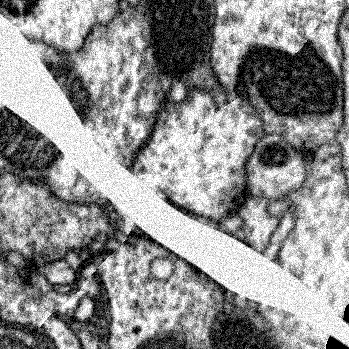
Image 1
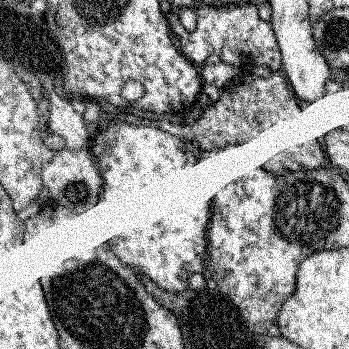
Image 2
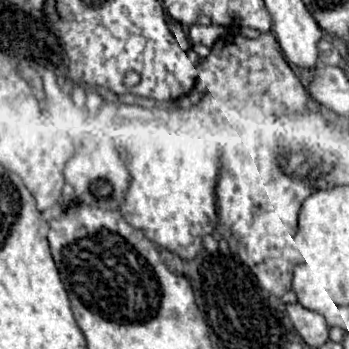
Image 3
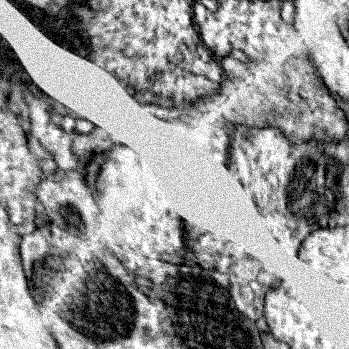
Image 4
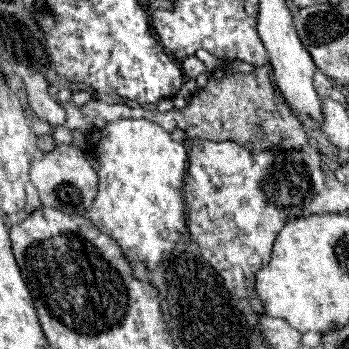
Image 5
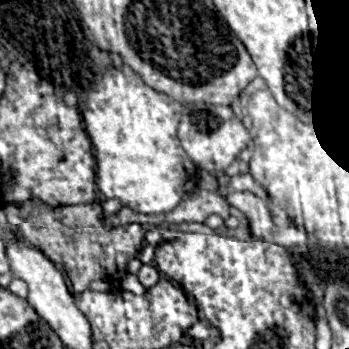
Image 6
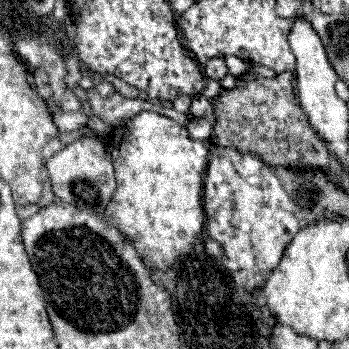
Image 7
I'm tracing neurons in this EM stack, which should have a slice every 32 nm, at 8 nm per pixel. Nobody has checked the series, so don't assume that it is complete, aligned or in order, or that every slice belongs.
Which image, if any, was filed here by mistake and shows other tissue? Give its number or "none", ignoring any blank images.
none

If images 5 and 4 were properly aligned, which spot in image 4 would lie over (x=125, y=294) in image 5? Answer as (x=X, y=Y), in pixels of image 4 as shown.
(x=134, y=308)

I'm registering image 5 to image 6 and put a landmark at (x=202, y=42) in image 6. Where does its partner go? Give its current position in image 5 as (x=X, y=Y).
(x=55, y=275)

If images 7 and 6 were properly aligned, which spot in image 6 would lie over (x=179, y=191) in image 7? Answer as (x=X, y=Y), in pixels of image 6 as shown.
(x=114, y=145)

